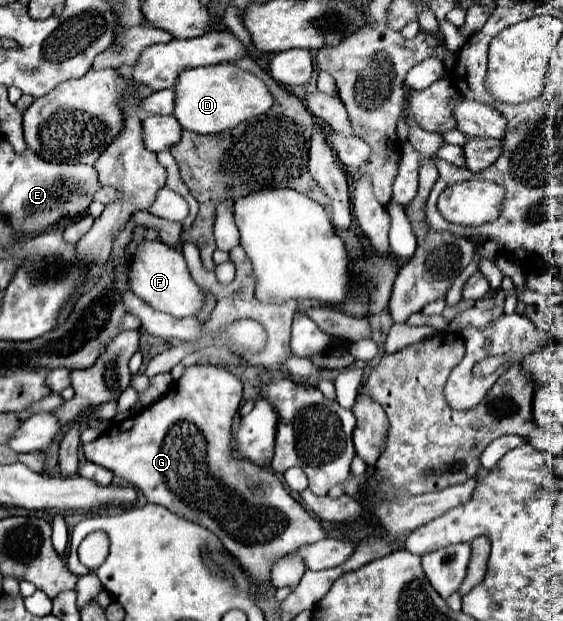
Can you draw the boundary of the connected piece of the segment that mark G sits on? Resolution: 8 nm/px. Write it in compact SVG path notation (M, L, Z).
M193 364L171 386L169 394L165 394L159 402L145 408L143 412L111 424L111 428L105 430L105 434L101 434L97 440L83 444L83 454L87 462L99 464L139 488L149 502L161 504L175 514L181 514L183 518L199 522L211 530L255 580L259 598L271 600L275 594L275 588L269 582L271 562L279 556L295 552L305 544L325 540L329 534L325 528L321 528L319 520L315 520L297 500L289 496L275 472L261 470L245 460L231 456L231 422L239 408L241 396L243 384L235 374L215 364Z

